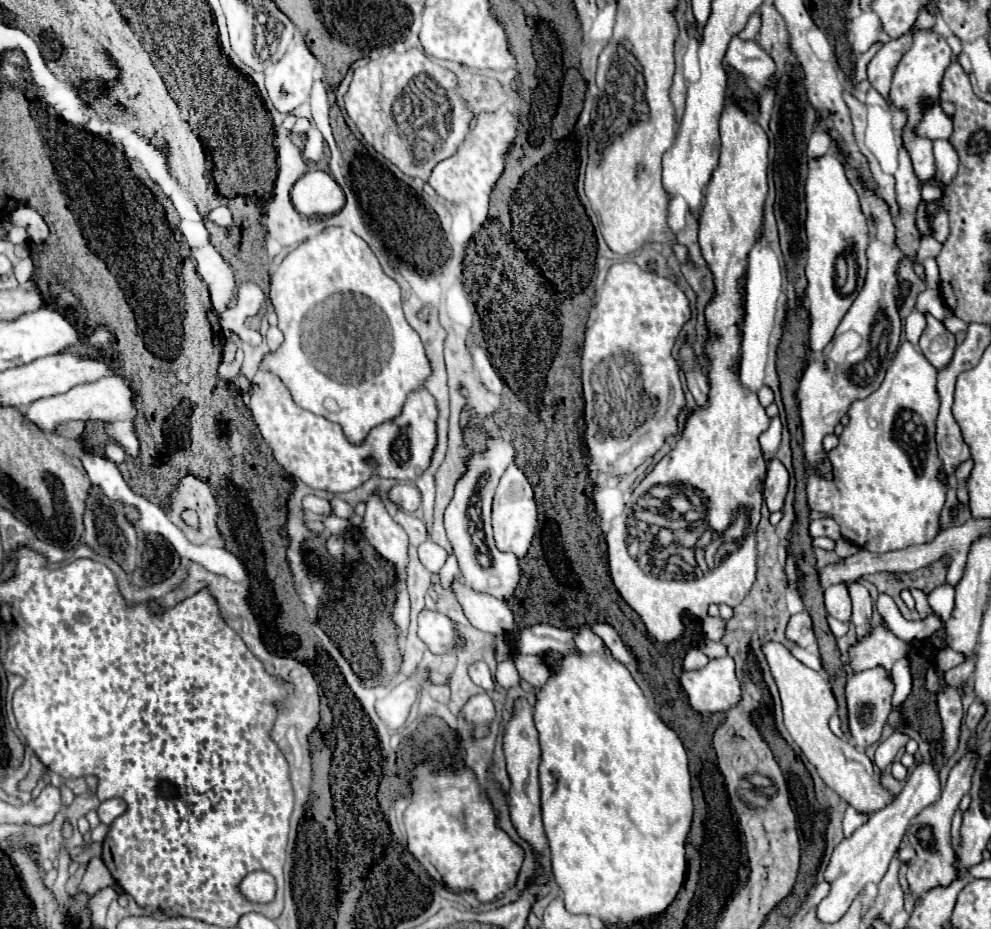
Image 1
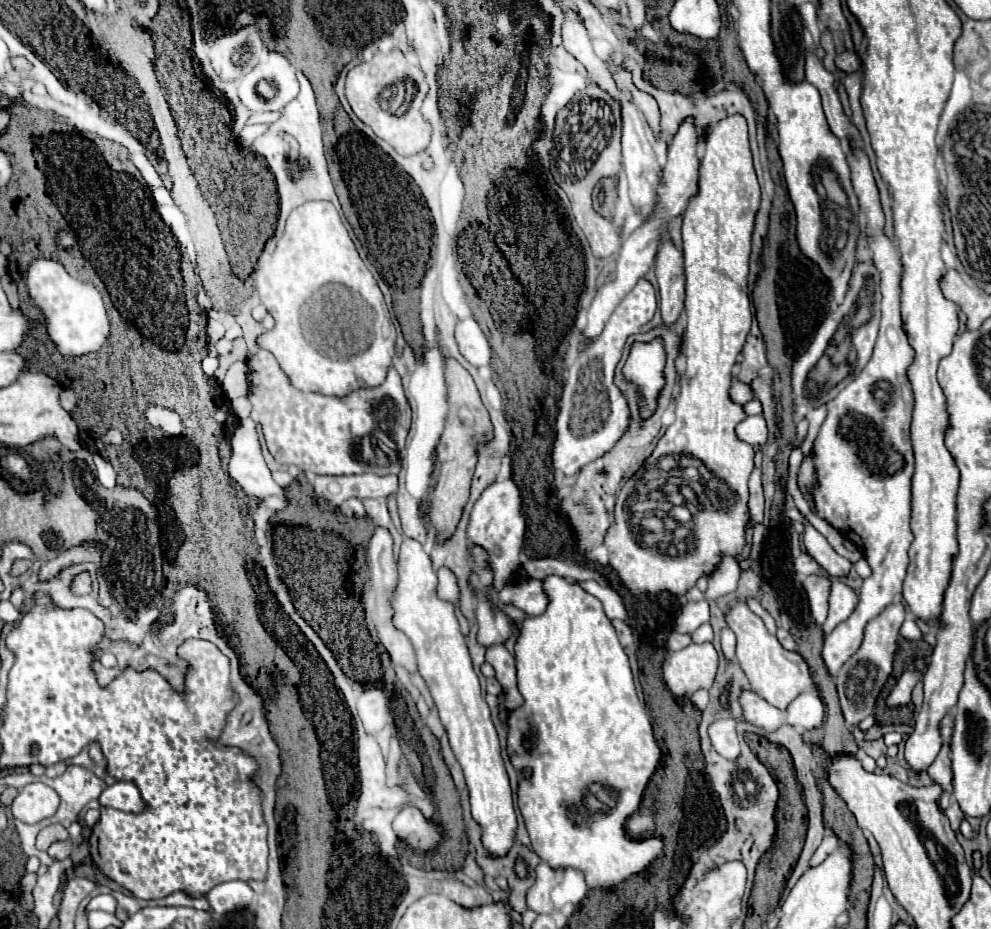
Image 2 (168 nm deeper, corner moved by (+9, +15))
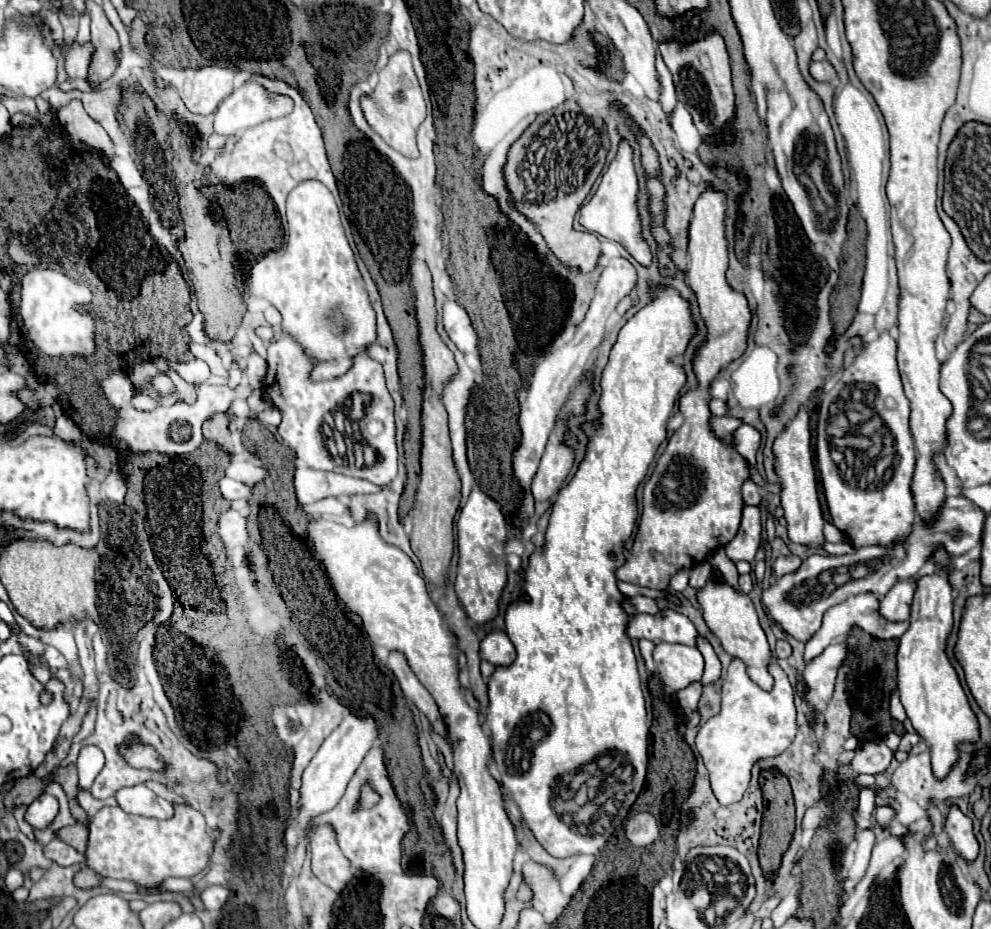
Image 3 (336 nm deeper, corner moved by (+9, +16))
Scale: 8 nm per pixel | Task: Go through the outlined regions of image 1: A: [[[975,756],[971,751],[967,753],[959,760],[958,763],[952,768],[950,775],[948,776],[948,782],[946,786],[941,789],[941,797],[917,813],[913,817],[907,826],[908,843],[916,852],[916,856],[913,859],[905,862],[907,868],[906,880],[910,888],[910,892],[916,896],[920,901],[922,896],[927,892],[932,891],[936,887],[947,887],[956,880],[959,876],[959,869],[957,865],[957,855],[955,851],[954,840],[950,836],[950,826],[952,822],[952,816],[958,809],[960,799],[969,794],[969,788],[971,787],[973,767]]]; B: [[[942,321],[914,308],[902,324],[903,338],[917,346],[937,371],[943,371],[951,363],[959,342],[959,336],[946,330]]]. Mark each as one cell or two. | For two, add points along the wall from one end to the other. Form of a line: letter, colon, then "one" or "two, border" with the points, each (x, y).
A: one
B: two, border (925, 314), (925, 325), (916, 343), (917, 345)

